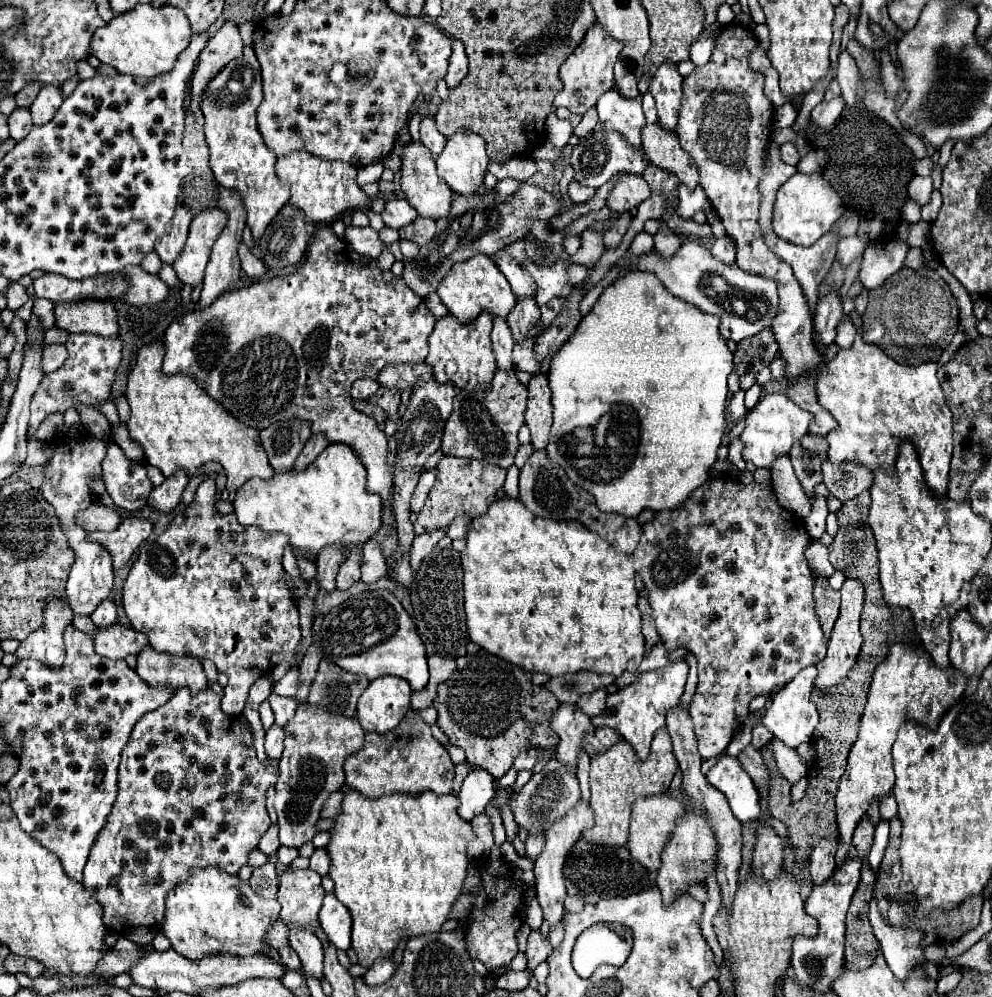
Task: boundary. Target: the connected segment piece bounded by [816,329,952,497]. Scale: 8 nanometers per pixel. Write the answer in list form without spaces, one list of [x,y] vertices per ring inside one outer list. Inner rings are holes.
[[[858,329],[852,349],[840,349],[838,355],[832,361],[828,361],[828,365],[818,373],[816,383],[818,403],[826,407],[838,421],[838,429],[826,437],[830,445],[828,459],[832,463],[854,461],[870,471],[882,469],[886,473],[894,473],[898,447],[904,439],[908,439],[918,451],[926,485],[934,491],[936,497],[946,497],[950,457],[952,457],[952,413],[944,401],[944,391],[936,377],[938,363],[922,363],[918,367],[900,365],[894,359],[886,357],[886,353],[882,353],[882,349],[878,349],[876,345],[864,343],[860,333],[862,331]]]

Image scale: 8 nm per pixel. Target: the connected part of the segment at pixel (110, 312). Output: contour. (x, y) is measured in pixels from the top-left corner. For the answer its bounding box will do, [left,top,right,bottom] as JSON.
[54,301,120,337]

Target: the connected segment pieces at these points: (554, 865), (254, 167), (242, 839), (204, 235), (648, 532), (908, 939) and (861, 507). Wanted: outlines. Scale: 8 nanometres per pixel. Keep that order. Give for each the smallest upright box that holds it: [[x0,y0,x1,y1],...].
[[534,801,592,929],[202,47,290,243],[84,689,278,933],[174,209,228,287],[632,477,826,759],[870,899,924,979],[828,493,886,603]]

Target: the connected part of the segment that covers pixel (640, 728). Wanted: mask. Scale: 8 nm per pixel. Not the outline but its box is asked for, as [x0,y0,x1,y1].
[592,661,688,761]

